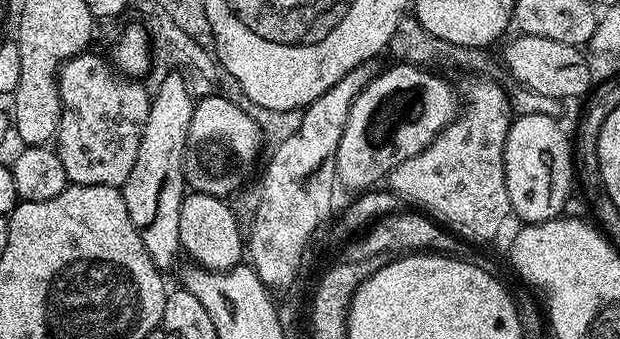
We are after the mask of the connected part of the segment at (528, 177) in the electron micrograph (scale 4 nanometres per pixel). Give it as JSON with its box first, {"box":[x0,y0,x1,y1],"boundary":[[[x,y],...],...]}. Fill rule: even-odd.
{"box":[504,115,574,224],"boundary":[[[522,115],[513,121],[512,127],[508,130],[506,136],[506,148],[504,149],[504,167],[506,168],[506,192],[510,196],[510,204],[512,205],[511,213],[516,214],[521,219],[519,220],[524,224],[531,224],[533,222],[545,222],[551,218],[558,218],[563,215],[563,205],[566,202],[568,195],[571,195],[574,190],[574,146],[568,138],[564,135],[564,130],[560,127],[561,123],[557,119],[551,118],[546,115]]]}

